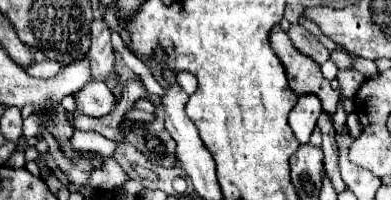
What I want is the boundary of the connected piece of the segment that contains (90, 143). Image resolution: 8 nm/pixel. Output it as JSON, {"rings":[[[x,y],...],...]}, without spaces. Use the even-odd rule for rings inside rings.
{"rings":[[[75,130],[73,138],[71,138],[73,146],[81,148],[81,150],[93,150],[97,154],[101,154],[103,158],[113,158],[115,150],[117,150],[117,144],[103,138],[101,134],[95,134],[95,132],[81,132],[81,130]]]}

